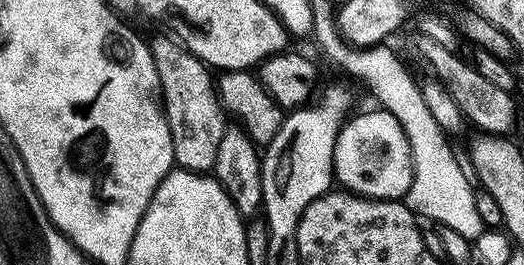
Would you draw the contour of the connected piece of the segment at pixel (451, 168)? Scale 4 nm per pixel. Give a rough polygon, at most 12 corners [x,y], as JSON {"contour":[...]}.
{"contour":[[316,21],[324,50],[371,85],[411,141],[405,205],[475,244],[485,227],[476,187],[423,87],[380,44],[352,48]]}

